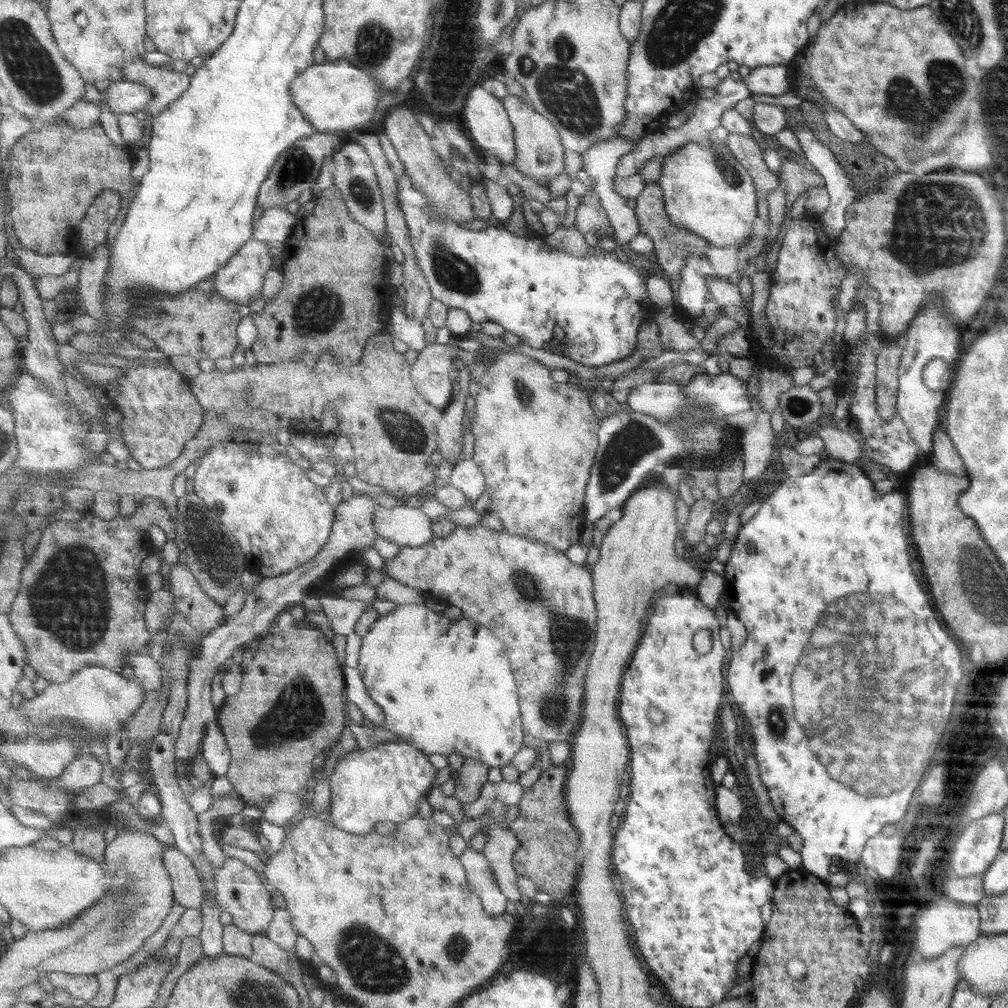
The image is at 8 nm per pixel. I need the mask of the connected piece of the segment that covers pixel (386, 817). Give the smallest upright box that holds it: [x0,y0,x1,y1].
[331,738,442,835]

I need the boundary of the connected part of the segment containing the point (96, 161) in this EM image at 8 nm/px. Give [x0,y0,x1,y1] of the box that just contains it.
[8,121,139,255]

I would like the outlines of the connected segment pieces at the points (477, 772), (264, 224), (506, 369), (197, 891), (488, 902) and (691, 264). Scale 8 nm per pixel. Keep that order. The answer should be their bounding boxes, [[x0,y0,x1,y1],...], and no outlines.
[[455,758,490,806],[254,206,298,246],[472,351,603,551],[164,846,205,909],[461,847,509,917],[677,252,720,320]]

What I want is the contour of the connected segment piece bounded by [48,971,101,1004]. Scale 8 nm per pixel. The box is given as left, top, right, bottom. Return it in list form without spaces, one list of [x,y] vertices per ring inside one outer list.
[[[62,972],[48,974],[51,983],[65,992],[70,991],[72,999],[82,999],[86,1003],[92,1002],[101,990],[101,982],[98,976],[76,976]]]

